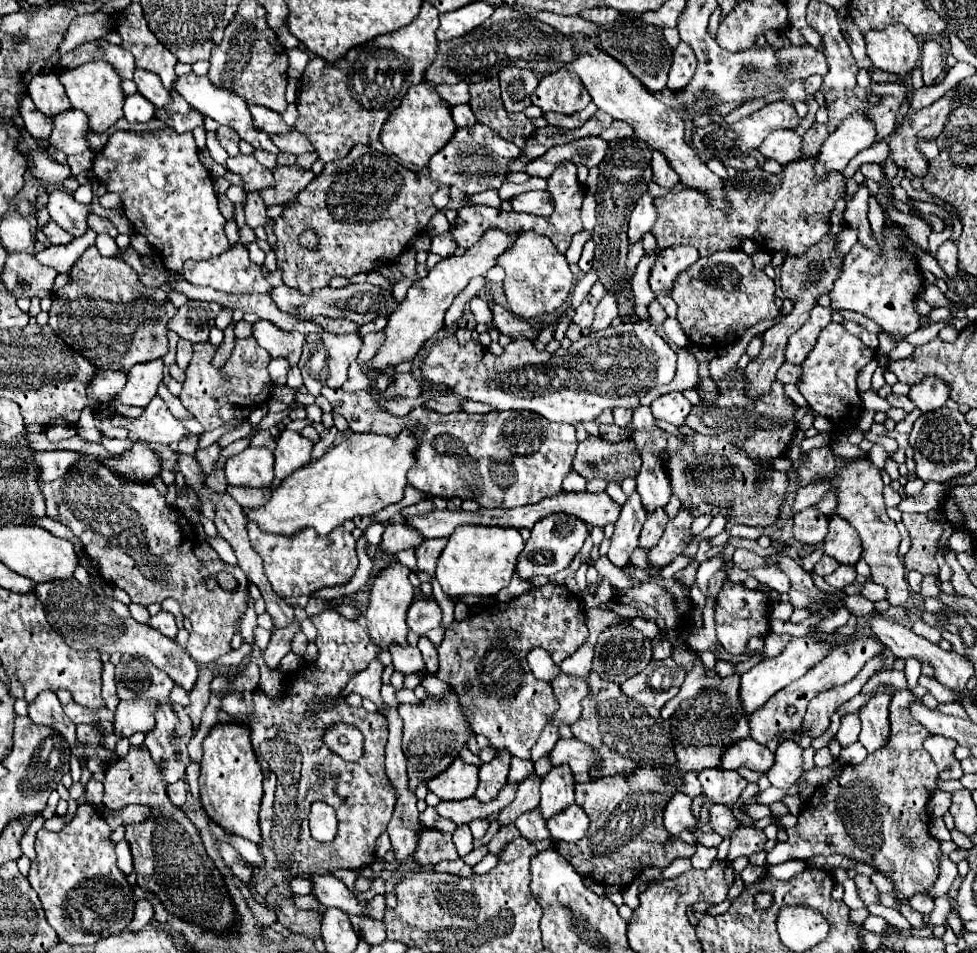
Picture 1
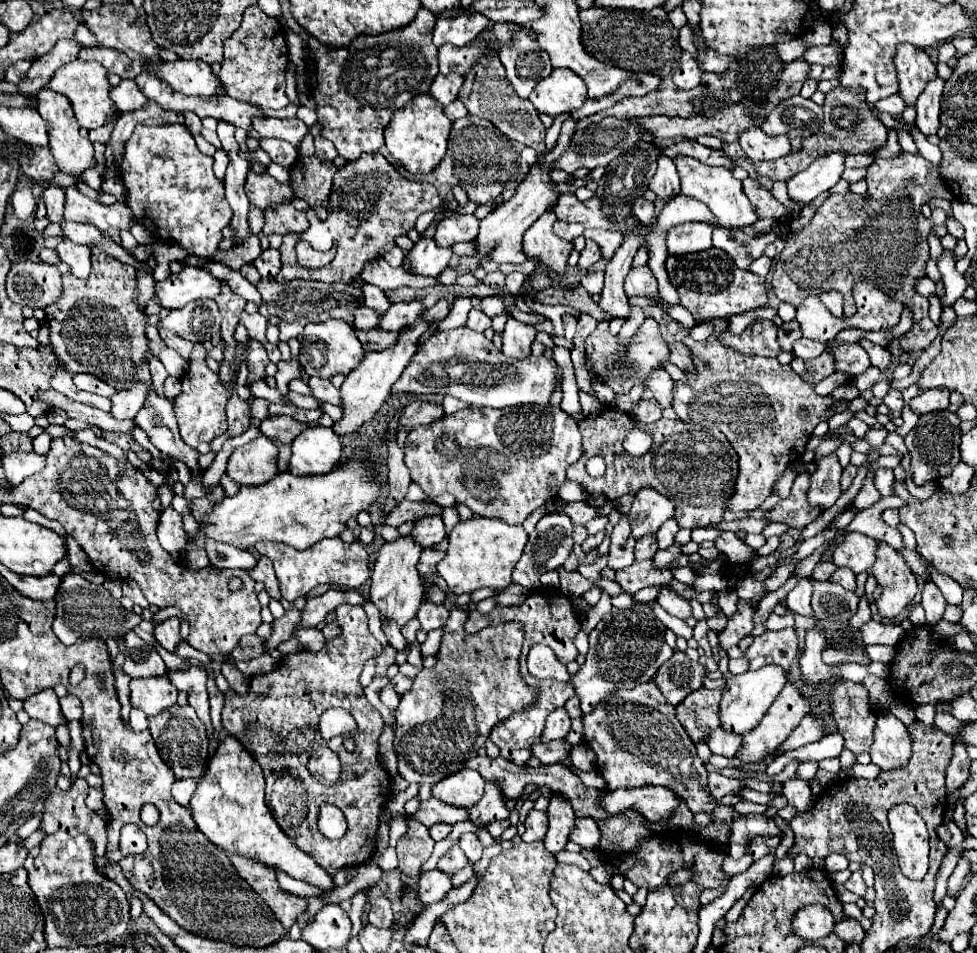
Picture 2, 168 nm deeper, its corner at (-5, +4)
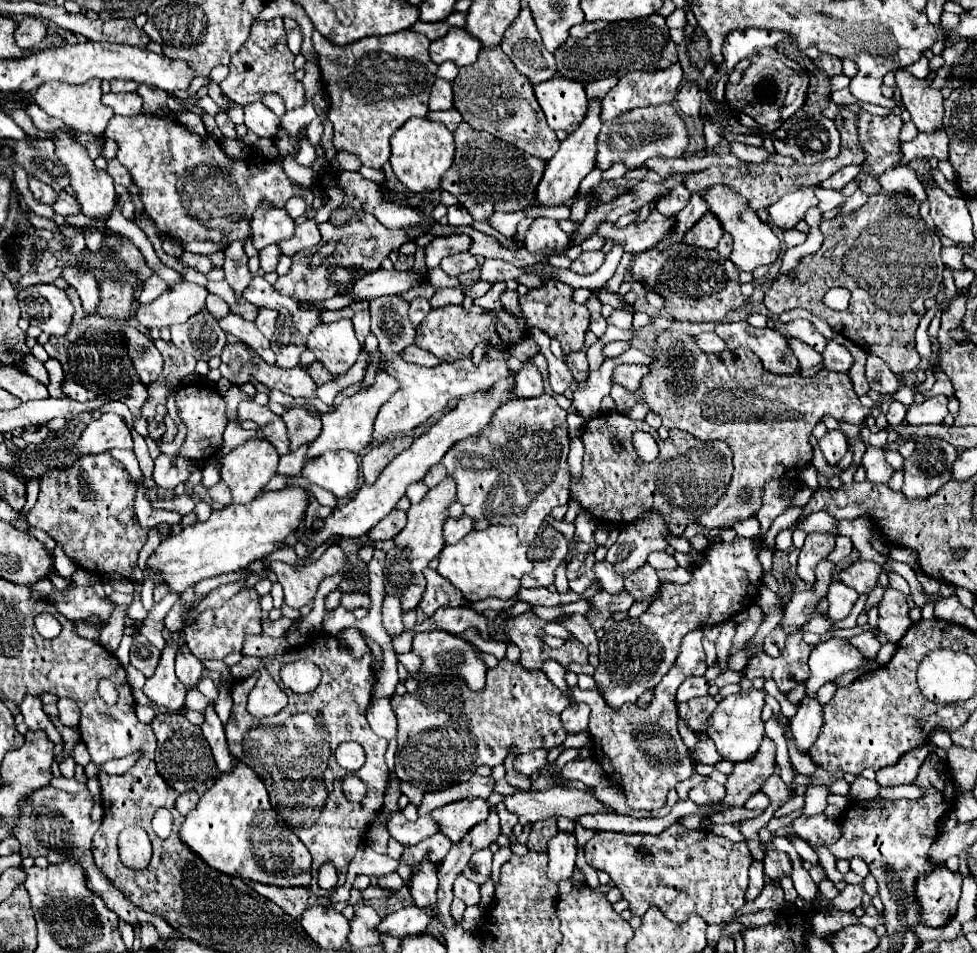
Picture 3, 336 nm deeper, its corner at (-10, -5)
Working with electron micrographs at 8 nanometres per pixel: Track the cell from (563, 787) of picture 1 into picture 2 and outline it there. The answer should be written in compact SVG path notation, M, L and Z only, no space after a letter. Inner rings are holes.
M552 797L546 813L548 813L548 833L544 837L544 847L550 855L556 855L566 847L576 817L570 803L564 801L562 797Z

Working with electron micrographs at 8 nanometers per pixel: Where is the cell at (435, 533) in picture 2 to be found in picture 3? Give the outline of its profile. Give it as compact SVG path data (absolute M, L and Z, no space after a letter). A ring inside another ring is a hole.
M461 516L461 518L447 518L443 524L443 538L445 544L455 544L459 542L465 534L469 534L473 530L473 520L469 516Z

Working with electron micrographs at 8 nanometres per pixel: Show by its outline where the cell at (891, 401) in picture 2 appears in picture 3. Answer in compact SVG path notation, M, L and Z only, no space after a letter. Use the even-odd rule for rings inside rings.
M893 400L891 406L889 406L889 412L887 412L887 422L889 422L891 426L899 426L899 424L903 424L903 420L905 420L905 412L907 412L907 406L901 404L901 402L897 402L897 400Z

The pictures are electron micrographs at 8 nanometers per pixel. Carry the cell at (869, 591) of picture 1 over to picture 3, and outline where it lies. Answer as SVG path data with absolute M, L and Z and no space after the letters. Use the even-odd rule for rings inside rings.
M831 638L827 642L821 642L809 656L809 680L807 680L807 692L817 692L823 684L837 680L839 676L859 670L863 664L867 664L867 670L873 672L875 668L881 668L877 660L869 660L849 644L847 638Z

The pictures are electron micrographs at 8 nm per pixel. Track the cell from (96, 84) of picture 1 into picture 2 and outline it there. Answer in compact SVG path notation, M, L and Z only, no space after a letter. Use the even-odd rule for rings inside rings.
M74 59L72 63L66 63L64 67L60 67L48 87L60 95L64 95L72 109L74 109L74 115L78 119L78 125L80 127L86 127L86 129L98 129L106 123L106 119L116 111L108 91L110 91L110 83L108 83L108 71L98 63L98 61L82 61L82 59Z

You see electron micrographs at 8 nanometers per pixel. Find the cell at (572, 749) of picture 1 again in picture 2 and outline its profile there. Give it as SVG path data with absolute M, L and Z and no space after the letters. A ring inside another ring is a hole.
M564 739L550 741L550 743L534 743L532 757L538 757L542 765L552 765L562 761L570 753L570 745Z

